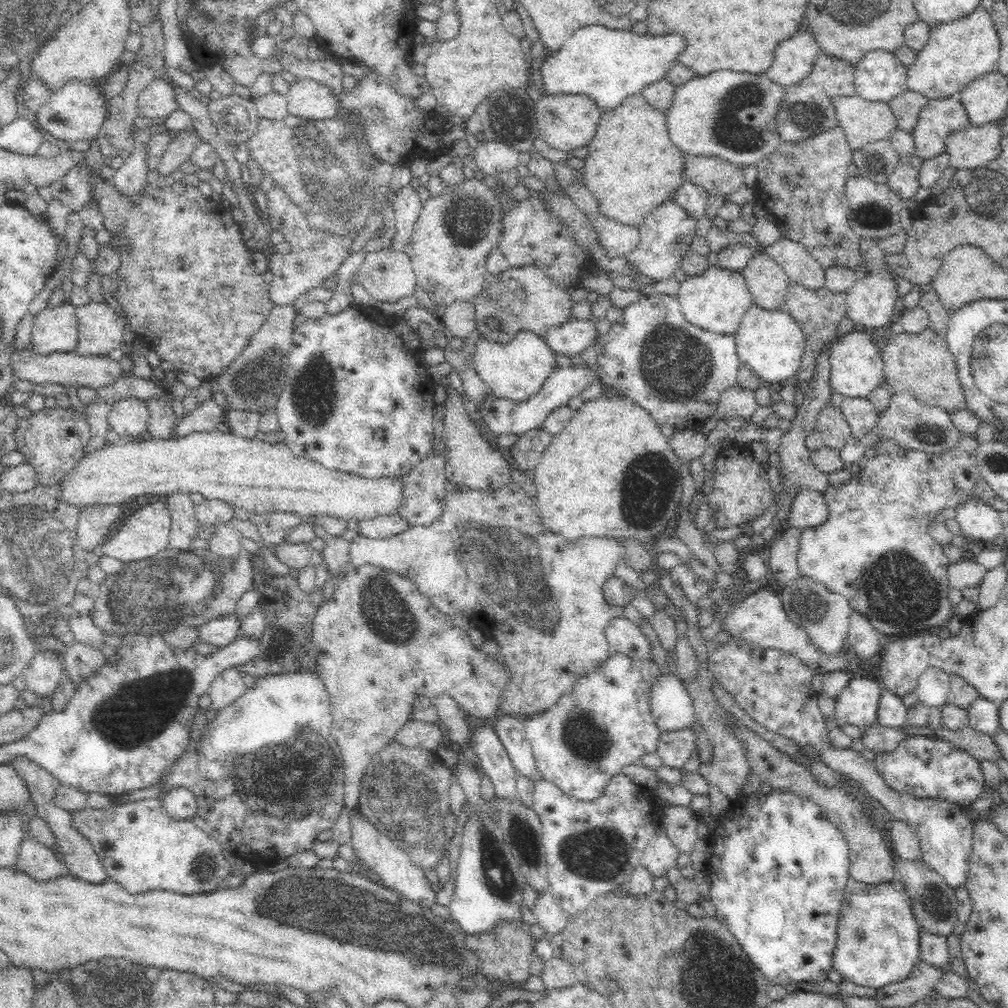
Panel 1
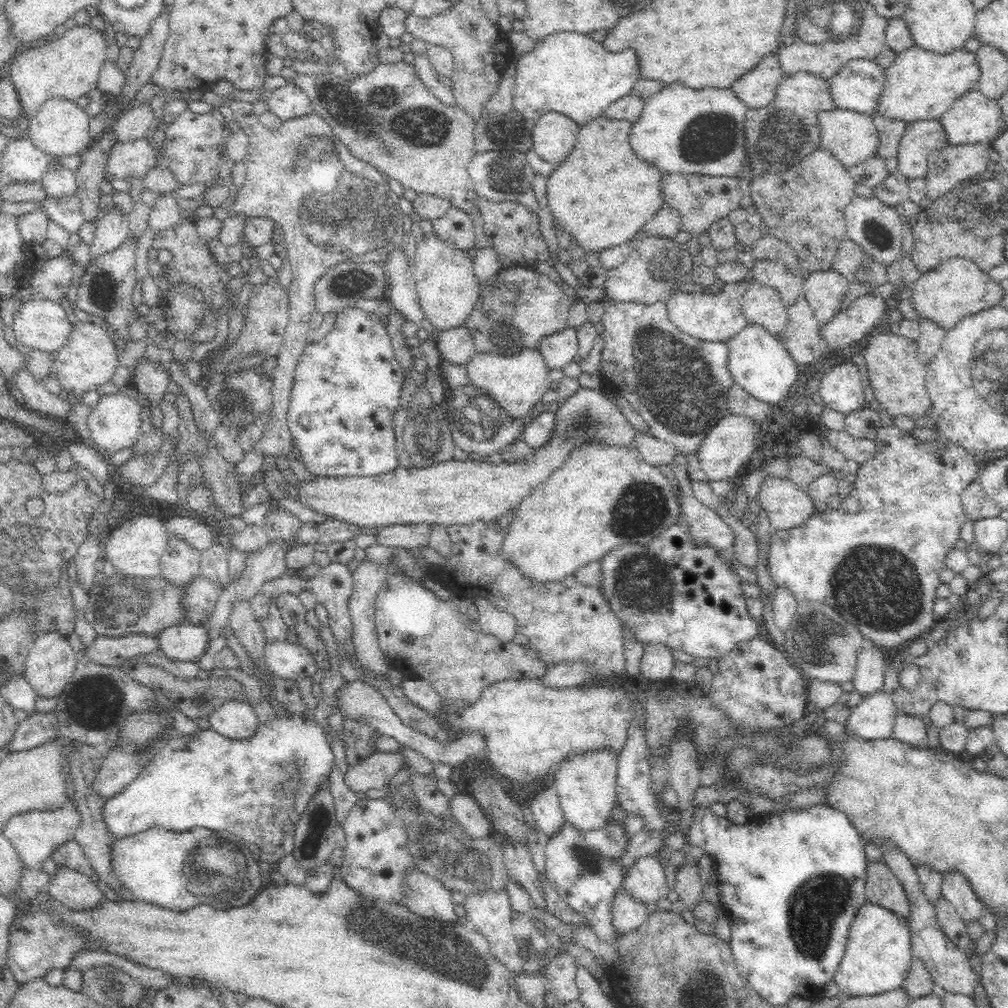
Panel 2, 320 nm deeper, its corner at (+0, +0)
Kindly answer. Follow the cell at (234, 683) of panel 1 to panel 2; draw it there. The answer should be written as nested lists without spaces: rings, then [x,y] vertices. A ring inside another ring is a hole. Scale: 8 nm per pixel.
[[[234,698],[219,703],[207,716],[212,729],[230,738],[252,735],[258,722],[249,704]]]

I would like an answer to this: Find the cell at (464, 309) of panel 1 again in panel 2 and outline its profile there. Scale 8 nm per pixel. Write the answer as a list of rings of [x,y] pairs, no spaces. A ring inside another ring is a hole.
[[[460,324],[448,329],[438,330],[437,349],[446,360],[458,364],[467,364],[474,355],[474,338],[467,324]]]

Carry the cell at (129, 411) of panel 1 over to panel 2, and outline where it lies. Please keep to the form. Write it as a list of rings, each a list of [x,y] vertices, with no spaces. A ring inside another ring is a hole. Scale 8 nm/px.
[[[120,392],[100,396],[87,418],[87,424],[91,430],[89,440],[107,453],[134,447],[140,436],[142,411],[143,408],[136,399],[129,398]]]

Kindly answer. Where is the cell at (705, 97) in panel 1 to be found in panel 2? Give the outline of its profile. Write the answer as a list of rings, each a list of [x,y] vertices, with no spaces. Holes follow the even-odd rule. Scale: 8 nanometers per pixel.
[[[673,82],[646,100],[642,116],[637,121],[633,121],[631,145],[636,154],[648,162],[655,162],[666,174],[683,172],[739,178],[744,172],[753,169],[745,134],[748,109],[749,106],[733,91],[733,87],[692,88],[681,82]]]

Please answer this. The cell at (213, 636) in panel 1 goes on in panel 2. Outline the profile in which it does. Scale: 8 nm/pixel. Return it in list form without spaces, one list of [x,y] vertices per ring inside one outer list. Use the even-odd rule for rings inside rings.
[[[182,623],[159,634],[161,650],[169,660],[196,663],[214,636],[201,624]]]

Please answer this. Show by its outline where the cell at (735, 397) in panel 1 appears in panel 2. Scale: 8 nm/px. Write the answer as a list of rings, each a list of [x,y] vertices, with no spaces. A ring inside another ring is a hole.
[[[728,412],[726,416],[718,418],[718,420],[714,422],[714,426],[706,433],[705,439],[696,452],[697,456],[699,456],[699,468],[705,475],[706,480],[708,482],[720,480],[729,481],[733,477],[736,477],[743,463],[748,460],[757,449],[760,430],[759,419],[755,416]]]

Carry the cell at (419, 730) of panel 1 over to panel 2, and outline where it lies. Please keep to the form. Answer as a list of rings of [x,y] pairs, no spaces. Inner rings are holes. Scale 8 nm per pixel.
[[[400,749],[395,752],[374,751],[360,764],[349,765],[344,774],[347,785],[353,791],[364,793],[370,788],[378,789],[407,764]]]

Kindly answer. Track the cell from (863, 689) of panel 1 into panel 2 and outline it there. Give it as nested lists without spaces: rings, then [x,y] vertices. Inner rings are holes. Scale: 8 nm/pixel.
[[[883,689],[858,696],[846,718],[846,733],[864,741],[889,738],[897,712],[892,698]]]

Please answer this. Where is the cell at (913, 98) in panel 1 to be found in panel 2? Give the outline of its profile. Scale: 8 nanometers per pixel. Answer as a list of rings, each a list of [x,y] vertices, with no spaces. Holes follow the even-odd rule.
[[[876,110],[872,117],[880,137],[876,153],[886,159],[890,156],[897,156],[901,138],[904,136],[910,122],[903,118],[886,116],[879,110]]]

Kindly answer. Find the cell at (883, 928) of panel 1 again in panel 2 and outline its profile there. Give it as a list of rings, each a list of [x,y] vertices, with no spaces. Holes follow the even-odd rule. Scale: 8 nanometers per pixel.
[[[864,900],[850,922],[844,956],[833,980],[839,989],[846,991],[846,996],[882,994],[900,989],[913,957],[907,917],[875,902]]]

